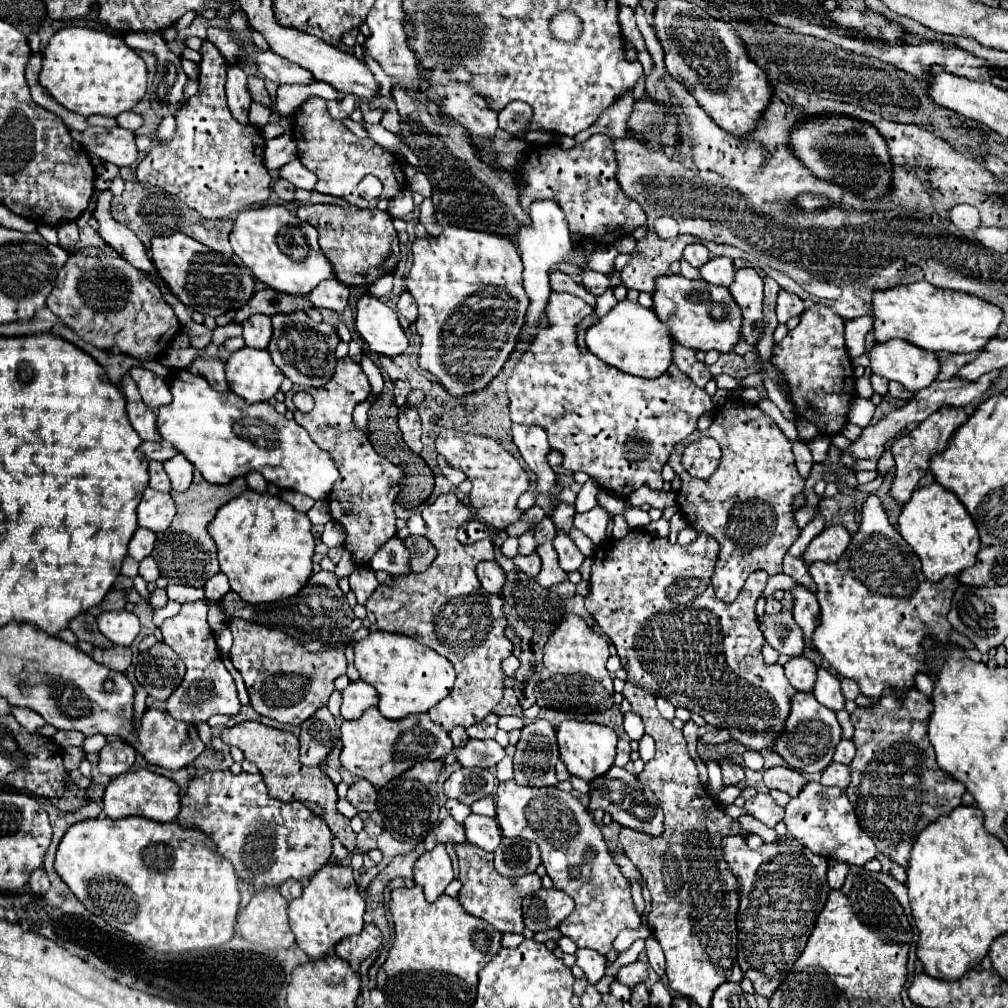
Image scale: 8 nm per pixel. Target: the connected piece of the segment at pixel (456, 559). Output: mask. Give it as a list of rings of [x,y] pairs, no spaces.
[[[441,494],[431,506],[423,508],[421,516],[427,522],[427,540],[439,552],[437,558],[423,574],[395,576],[393,586],[379,586],[365,608],[375,614],[379,630],[409,636],[453,664],[457,672],[455,688],[445,700],[433,706],[429,716],[445,730],[455,726],[469,728],[479,724],[503,698],[501,660],[513,650],[513,644],[505,636],[507,620],[503,616],[503,602],[459,598],[477,596],[481,592],[475,566],[483,560],[493,560],[495,550],[491,540],[481,540],[475,546],[461,546],[457,542],[457,528],[471,520],[471,512],[455,494]]]

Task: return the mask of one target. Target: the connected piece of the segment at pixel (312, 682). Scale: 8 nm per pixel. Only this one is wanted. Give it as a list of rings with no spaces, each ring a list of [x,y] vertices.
[[[233,618],[229,622],[233,634],[233,646],[229,658],[243,676],[251,706],[261,716],[273,718],[283,724],[303,724],[317,706],[325,706],[333,688],[333,680],[347,670],[345,652],[341,648],[329,648],[321,652],[307,652],[301,642],[277,628],[259,626],[255,622]]]

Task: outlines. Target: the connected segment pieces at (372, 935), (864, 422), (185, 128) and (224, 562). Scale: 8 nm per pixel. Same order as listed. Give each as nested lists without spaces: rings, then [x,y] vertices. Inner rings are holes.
[[[365,924],[365,928],[359,934],[343,938],[337,944],[335,954],[347,962],[353,962],[353,960],[361,962],[369,958],[381,946],[381,942],[383,942],[381,930],[375,924]]]
[[[855,396],[855,400],[851,402],[851,410],[847,414],[847,420],[851,424],[857,424],[859,428],[865,428],[871,424],[871,418],[873,418],[873,402],[871,400],[865,400],[861,396]]]
[[[203,40],[199,54],[199,92],[177,112],[175,136],[155,144],[139,162],[137,180],[145,186],[159,186],[179,196],[181,202],[197,210],[203,218],[221,220],[265,202],[271,194],[271,176],[263,166],[265,138],[261,130],[253,130],[251,124],[241,126],[229,114],[225,100],[227,64],[223,56],[209,40]]]
[[[247,490],[247,494],[233,498],[219,508],[209,524],[209,534],[219,550],[221,572],[229,578],[231,590],[237,592],[243,602],[263,604],[291,598],[313,574],[311,558],[315,540],[311,520],[307,514],[297,512],[291,504],[271,494]]]

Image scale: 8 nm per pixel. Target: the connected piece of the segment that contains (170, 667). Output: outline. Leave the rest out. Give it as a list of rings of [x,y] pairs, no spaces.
[[[157,642],[145,652],[139,652],[135,678],[155,700],[167,700],[169,694],[181,684],[185,664],[165,642]]]

